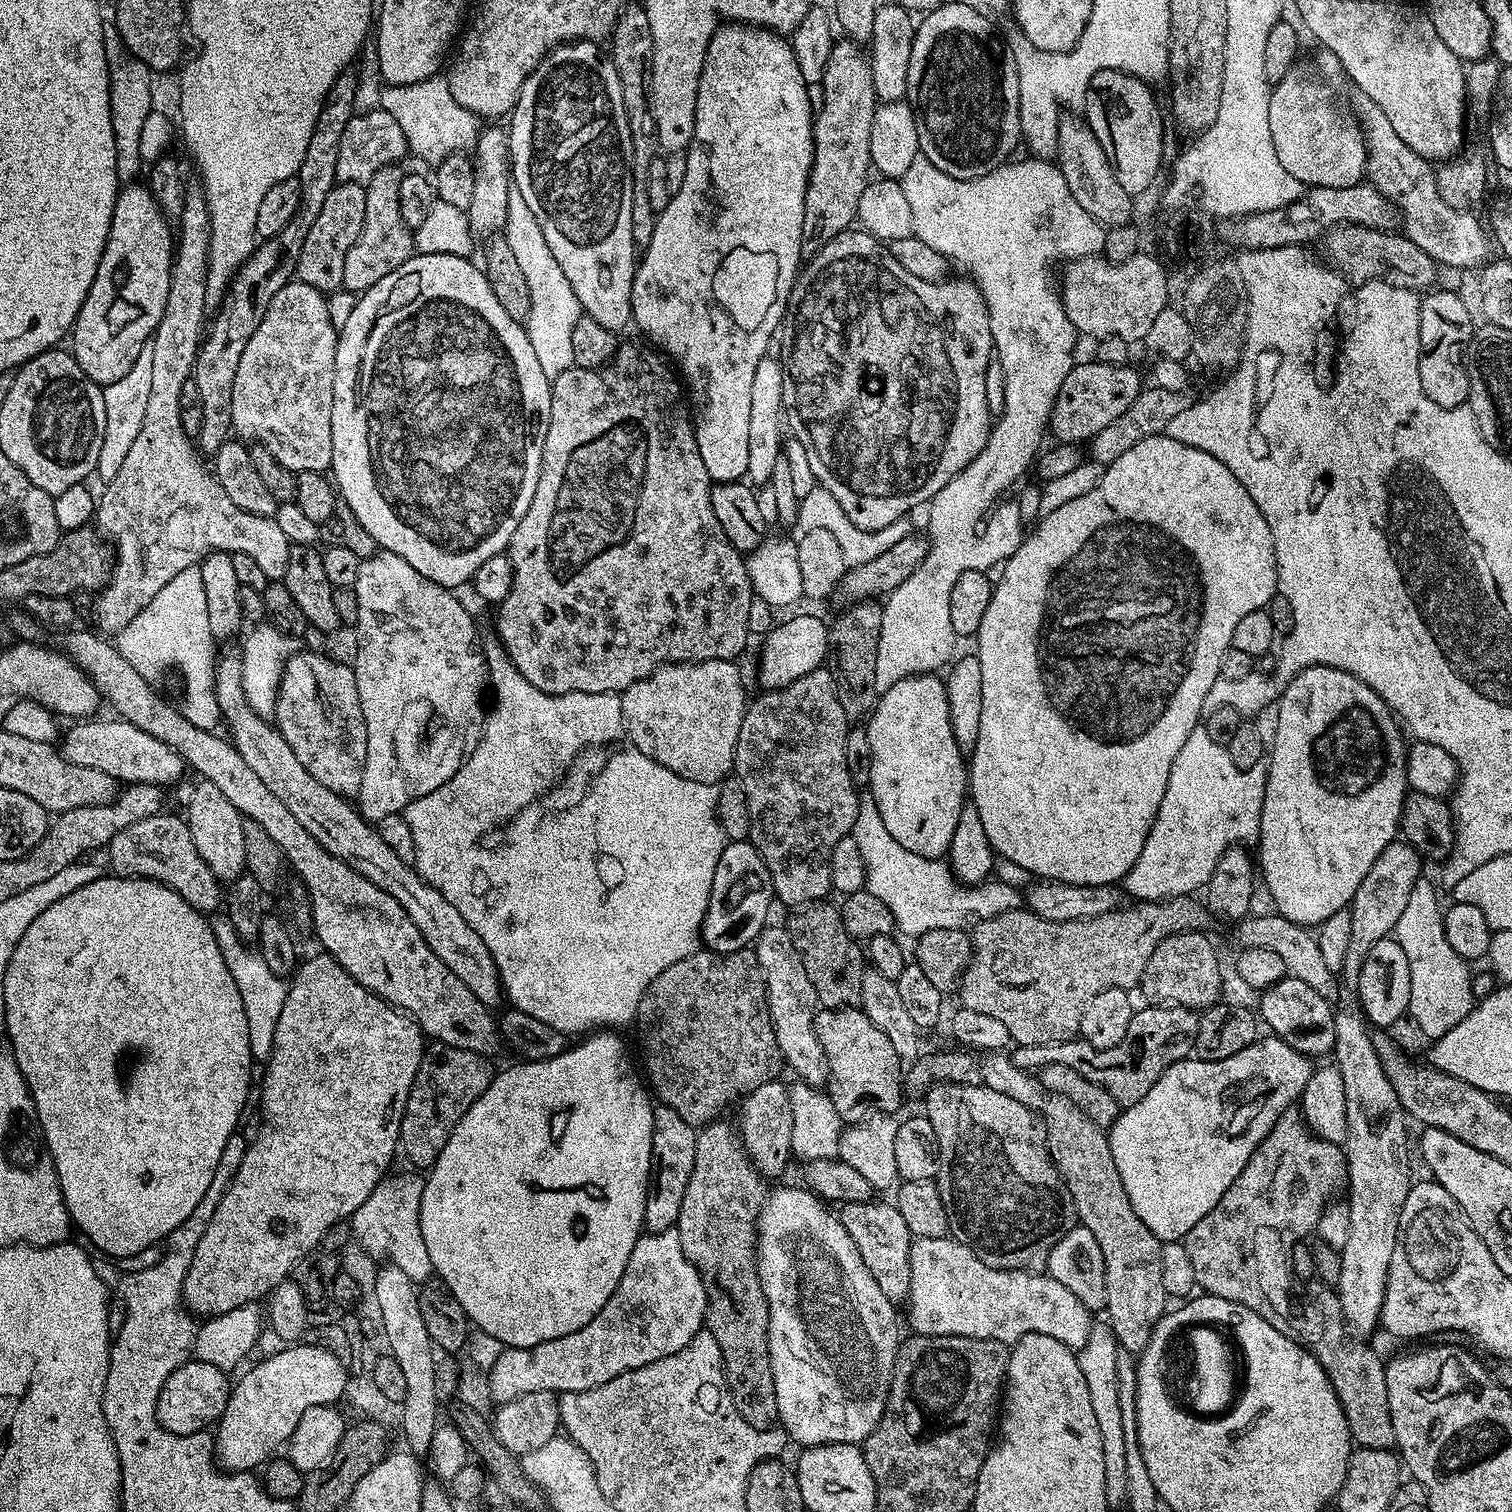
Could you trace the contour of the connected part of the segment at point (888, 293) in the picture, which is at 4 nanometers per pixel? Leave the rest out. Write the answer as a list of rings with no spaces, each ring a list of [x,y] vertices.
[[[849,230],[838,234],[830,242],[826,242],[826,246],[822,250],[818,250],[816,256],[812,257],[801,267],[797,277],[796,284],[792,287],[792,293],[788,299],[788,308],[784,311],[784,322],[782,325],[782,336],[784,332],[784,356],[782,355],[782,363],[784,365],[784,410],[783,415],[786,417],[786,424],[792,427],[791,435],[798,442],[802,442],[803,448],[806,450],[806,459],[810,462],[810,470],[814,470],[814,478],[819,487],[830,490],[830,494],[834,494],[834,498],[838,498],[838,506],[842,506],[842,510],[846,510],[846,518],[850,518],[850,522],[854,522],[854,526],[858,526],[864,532],[870,530],[880,530],[882,526],[890,526],[890,522],[905,519],[909,515],[911,508],[927,505],[934,498],[938,490],[942,486],[946,486],[948,482],[956,474],[962,471],[968,463],[974,462],[978,458],[980,451],[986,446],[988,434],[994,423],[986,398],[986,370],[988,361],[993,359],[994,347],[992,343],[992,331],[990,330],[990,314],[988,307],[984,301],[984,295],[980,292],[979,285],[971,278],[963,278],[964,280],[952,280],[953,278],[945,278],[939,282],[935,280],[923,280],[922,278],[914,278],[914,274],[910,274],[910,270],[905,270],[903,266],[898,266],[898,258],[892,256],[891,251],[876,237],[871,236],[869,232],[863,230]]]

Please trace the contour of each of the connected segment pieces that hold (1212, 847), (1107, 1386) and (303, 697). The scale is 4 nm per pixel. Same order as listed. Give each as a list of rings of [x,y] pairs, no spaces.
[[[1197,725],[1174,758],[1162,806],[1158,806],[1158,814],[1146,838],[1146,846],[1142,846],[1142,854],[1138,854],[1138,860],[1123,878],[1123,891],[1127,895],[1129,892],[1136,902],[1168,902],[1174,896],[1195,893],[1199,884],[1200,887],[1207,885],[1214,874],[1214,866],[1218,866],[1218,858],[1222,858],[1227,848],[1248,842],[1244,840],[1255,841],[1260,834],[1266,778],[1263,775],[1250,780],[1246,778],[1247,773],[1236,768],[1227,747],[1210,738],[1205,727]]]
[[[1094,1322],[1086,1342],[1078,1349],[1078,1366],[1082,1366],[1082,1378],[1090,1390],[1090,1407],[1102,1434],[1102,1459],[1106,1470],[1106,1502],[1109,1509],[1126,1501],[1126,1441],[1122,1431],[1122,1413],[1118,1407],[1118,1350],[1114,1330],[1106,1322]]]
[[[296,652],[289,655],[280,674],[280,689],[276,691],[274,726],[286,738],[294,758],[306,766],[306,770],[339,796],[352,798],[362,786],[362,770],[366,766],[366,722],[362,718],[362,702],[358,702],[358,686],[351,667],[339,664],[320,652]]]

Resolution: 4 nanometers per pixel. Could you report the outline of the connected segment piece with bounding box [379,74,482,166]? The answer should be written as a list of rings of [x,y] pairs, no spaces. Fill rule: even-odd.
[[[437,74],[413,84],[389,84],[381,89],[379,107],[389,112],[394,122],[398,122],[398,126],[402,126],[402,134],[406,134],[408,150],[413,157],[416,155],[429,166],[435,166],[451,152],[468,150],[475,145],[476,137],[482,128],[481,117],[466,110],[466,106],[458,106],[458,102],[454,102],[454,94],[450,94],[447,79],[443,75]]]

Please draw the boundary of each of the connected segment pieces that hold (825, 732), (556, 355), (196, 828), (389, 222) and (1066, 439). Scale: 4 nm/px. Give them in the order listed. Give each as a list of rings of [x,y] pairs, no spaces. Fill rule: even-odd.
[[[824,666],[798,678],[797,681],[792,682],[784,689],[761,691],[759,695],[760,697],[753,704],[751,701],[744,710],[742,730],[738,734],[736,753],[732,759],[734,776],[746,790],[746,802],[750,806],[750,818],[752,819],[750,843],[758,850],[758,854],[762,854],[762,858],[766,862],[766,870],[770,870],[773,897],[779,903],[781,900],[782,903],[789,904],[789,909],[796,910],[801,906],[823,901],[827,897],[824,895],[833,891],[832,879],[830,878],[830,858],[834,854],[834,846],[838,846],[838,842],[842,842],[842,838],[850,835],[854,822],[858,818],[860,792],[858,786],[850,778],[850,770],[846,766],[846,734],[850,727],[850,721],[842,710],[842,702],[838,702],[836,678]]]
[[[514,186],[509,187],[508,190],[508,213],[502,230],[510,242],[510,250],[514,250],[514,258],[518,258],[518,266],[522,266],[522,274],[526,274],[526,286],[530,290],[530,314],[526,321],[530,346],[534,346],[534,354],[542,366],[542,374],[555,378],[574,365],[572,336],[574,326],[582,315],[580,303],[570,286],[570,278],[562,274],[562,266],[558,266],[554,254],[550,254],[550,246],[546,246],[546,238],[542,234],[542,226],[538,226],[538,218],[534,218],[530,206]]]
[[[201,779],[200,785],[192,792],[192,797],[188,800],[188,812],[186,819],[190,838],[194,838],[194,846],[198,846],[198,854],[202,854],[202,862],[210,866],[210,870],[222,882],[231,882],[245,875],[246,869],[246,849],[243,838],[244,817],[240,811],[232,805],[214,786],[214,782]]]
[[[396,164],[382,166],[366,185],[366,218],[354,246],[346,254],[346,266],[342,266],[343,287],[347,291],[362,293],[370,290],[374,282],[382,282],[386,274],[398,270],[414,254],[413,229],[402,222],[402,210],[398,207],[398,190],[402,186],[405,169]]]
[[[1076,362],[1065,376],[1053,400],[1050,432],[1061,444],[1083,445],[1091,442],[1114,418],[1119,418],[1142,391],[1140,376],[1128,364],[1082,364]]]

